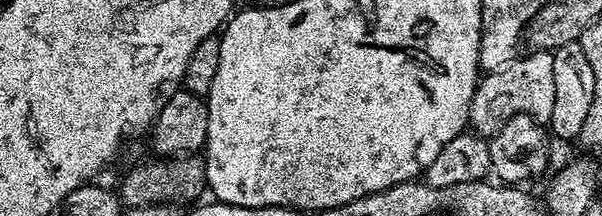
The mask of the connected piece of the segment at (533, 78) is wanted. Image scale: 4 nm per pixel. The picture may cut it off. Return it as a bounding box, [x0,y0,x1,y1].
[470,51,553,137]

